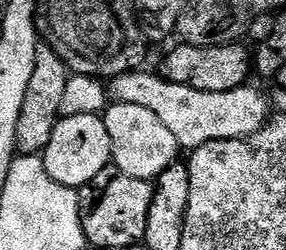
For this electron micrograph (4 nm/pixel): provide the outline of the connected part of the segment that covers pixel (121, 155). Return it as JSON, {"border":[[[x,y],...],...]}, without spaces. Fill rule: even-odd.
{"border":[[[110,103],[103,113],[107,126],[107,134],[111,134],[112,163],[116,171],[127,174],[131,178],[139,178],[150,182],[156,181],[172,164],[178,163],[179,146],[175,142],[175,134],[159,122],[159,117],[151,114],[151,110],[143,106]]]}

